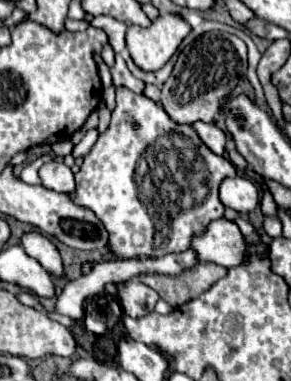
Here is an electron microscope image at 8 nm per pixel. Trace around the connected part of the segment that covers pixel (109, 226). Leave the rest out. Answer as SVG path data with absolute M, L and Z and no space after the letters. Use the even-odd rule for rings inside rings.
M116 87L116 109L112 111L110 127L98 137L92 151L84 157L84 163L76 173L76 191L72 193L72 201L98 215L110 235L108 251L112 255L162 257L166 253L182 253L190 249L192 239L202 235L210 221L224 217L224 205L218 199L218 187L222 179L234 175L234 165L228 159L214 155L200 141L192 125L178 125L160 105L150 101L146 95L136 95L126 87ZM128 119L136 119L138 129L132 129ZM172 133L184 137L188 135L188 141L194 147L196 161L190 161L194 163L194 167L190 167L190 183L186 181L182 187L178 187L180 195L176 195L176 191L174 195L170 195L170 191L164 191L164 197L156 195L156 203L152 203L150 209L150 205L140 199L140 191L134 179L136 165L148 145L154 145L156 139Z

